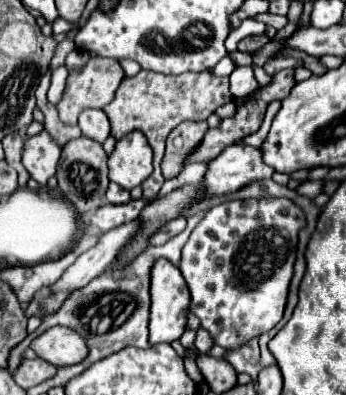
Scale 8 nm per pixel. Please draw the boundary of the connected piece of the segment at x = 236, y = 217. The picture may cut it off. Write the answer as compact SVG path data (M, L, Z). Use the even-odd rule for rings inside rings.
M250 198L230 200L208 210L202 222L190 234L182 258L180 272L190 288L192 304L190 310L200 318L204 330L210 332L218 346L236 350L244 342L262 336L272 330L284 314L290 280L294 276L298 232L306 226L306 216L300 206L286 198Z

